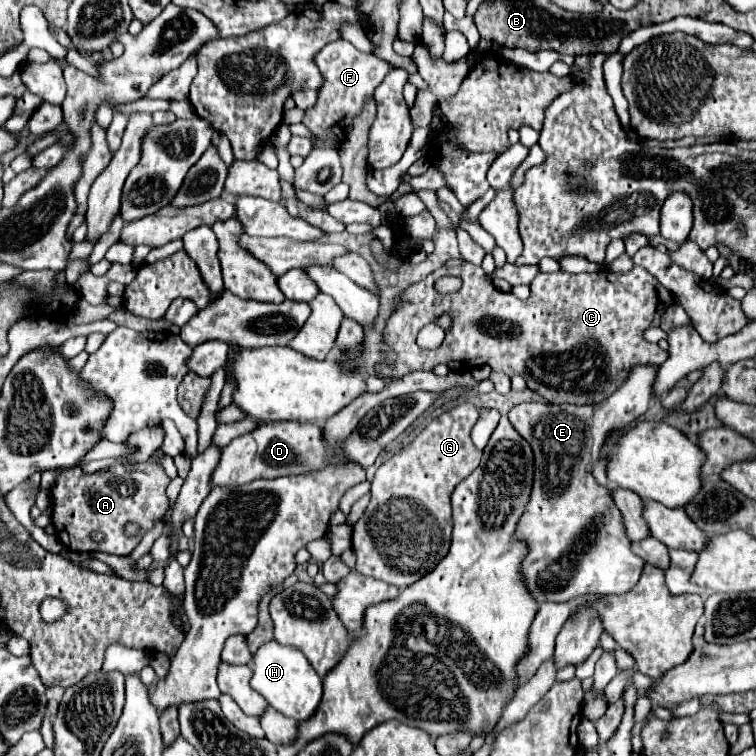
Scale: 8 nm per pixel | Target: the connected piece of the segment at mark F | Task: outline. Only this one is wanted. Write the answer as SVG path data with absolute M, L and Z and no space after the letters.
M336 40L336 42L330 42L326 48L322 48L316 56L316 66L320 68L320 72L324 74L326 82L322 84L322 88L318 90L318 102L314 108L306 110L306 116L302 120L302 124L312 130L320 140L324 142L318 142L316 146L322 146L322 148L332 148L334 140L342 140L346 136L346 130L342 128L340 120L344 116L348 116L348 122L350 118L358 116L362 106L364 106L364 100L370 98L376 90L376 86L384 80L384 76L394 68L392 64L380 60L378 56L374 54L364 54L360 52L356 46L352 46L348 40Z

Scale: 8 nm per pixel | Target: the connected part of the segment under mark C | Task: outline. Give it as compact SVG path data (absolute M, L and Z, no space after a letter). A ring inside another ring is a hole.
M462 262L450 270L438 268L402 292L402 302L386 326L386 344L396 352L396 364L380 364L376 372L400 378L414 370L432 370L442 362L448 364L450 370L474 370L488 364L492 370L504 372L506 376L522 376L528 388L550 404L600 404L622 386L634 366L660 366L668 358L668 352L644 338L646 328L660 326L660 294L656 284L658 280L640 266L634 266L624 274L612 270L598 270L594 274L550 272L538 274L532 280L532 294L528 302L524 302L510 292L496 290L486 272L470 262ZM460 268L464 268L464 286L454 294L436 292L436 280L442 276L462 276ZM444 310L448 310L452 316L452 330L446 334L442 346L438 350L420 348L416 344L416 334L424 324L432 322Z

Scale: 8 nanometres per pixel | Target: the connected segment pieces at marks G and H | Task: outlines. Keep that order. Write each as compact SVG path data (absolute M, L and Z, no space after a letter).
M464 402L454 406L452 410L440 414L432 420L410 444L406 444L400 452L396 452L390 460L386 460L372 480L372 500L368 510L356 522L356 570L394 584L398 588L406 588L432 572L438 562L448 554L450 534L452 534L452 506L450 494L478 464L480 450L470 440L470 430L478 420L478 406Z
M276 640L266 642L258 648L254 656L254 676L250 684L268 700L274 710L298 722L306 722L308 718L312 718L322 700L322 678L316 674L310 662L306 662L306 656L292 646L278 644Z

